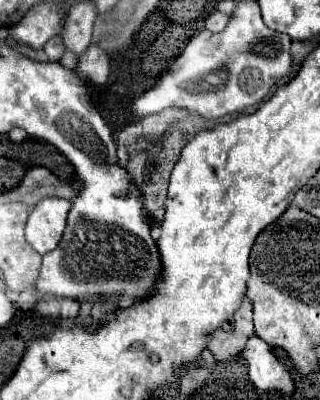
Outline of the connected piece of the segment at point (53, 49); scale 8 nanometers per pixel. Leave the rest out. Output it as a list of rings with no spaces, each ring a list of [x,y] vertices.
[[[52,37],[44,43],[44,53],[52,59],[52,61],[60,61],[62,55],[64,55],[64,45],[62,45],[62,39],[60,37]]]

